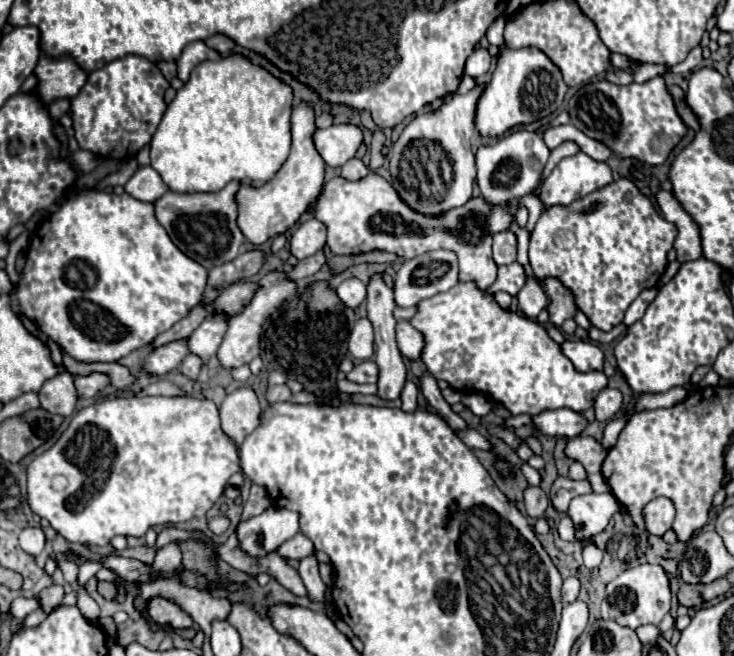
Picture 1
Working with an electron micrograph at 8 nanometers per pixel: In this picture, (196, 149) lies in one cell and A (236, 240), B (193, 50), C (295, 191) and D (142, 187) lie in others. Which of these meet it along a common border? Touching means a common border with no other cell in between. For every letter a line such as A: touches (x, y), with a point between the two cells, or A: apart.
A: touches (206, 192)
B: touches (199, 63)
C: touches (283, 161)
D: touches (160, 176)

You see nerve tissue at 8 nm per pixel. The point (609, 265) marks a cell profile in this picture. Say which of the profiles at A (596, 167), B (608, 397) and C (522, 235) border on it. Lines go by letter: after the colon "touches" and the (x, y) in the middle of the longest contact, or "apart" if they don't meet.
A: touches (580, 197)
B: apart
C: touches (527, 250)

